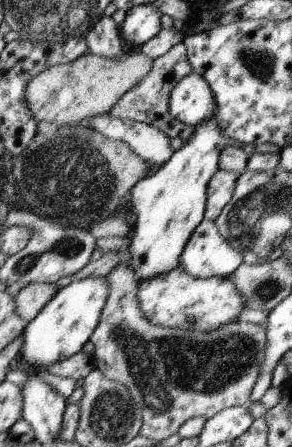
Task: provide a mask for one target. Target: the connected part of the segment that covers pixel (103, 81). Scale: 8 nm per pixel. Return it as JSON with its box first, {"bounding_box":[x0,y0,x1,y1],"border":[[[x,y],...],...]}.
{"bounding_box":[25,49,152,127],"border":[[[138,49],[125,50],[119,59],[105,59],[87,52],[74,61],[53,65],[33,77],[25,87],[25,105],[37,124],[47,122],[75,127],[95,115],[110,112],[119,97],[149,73],[151,65],[152,60]]]}

